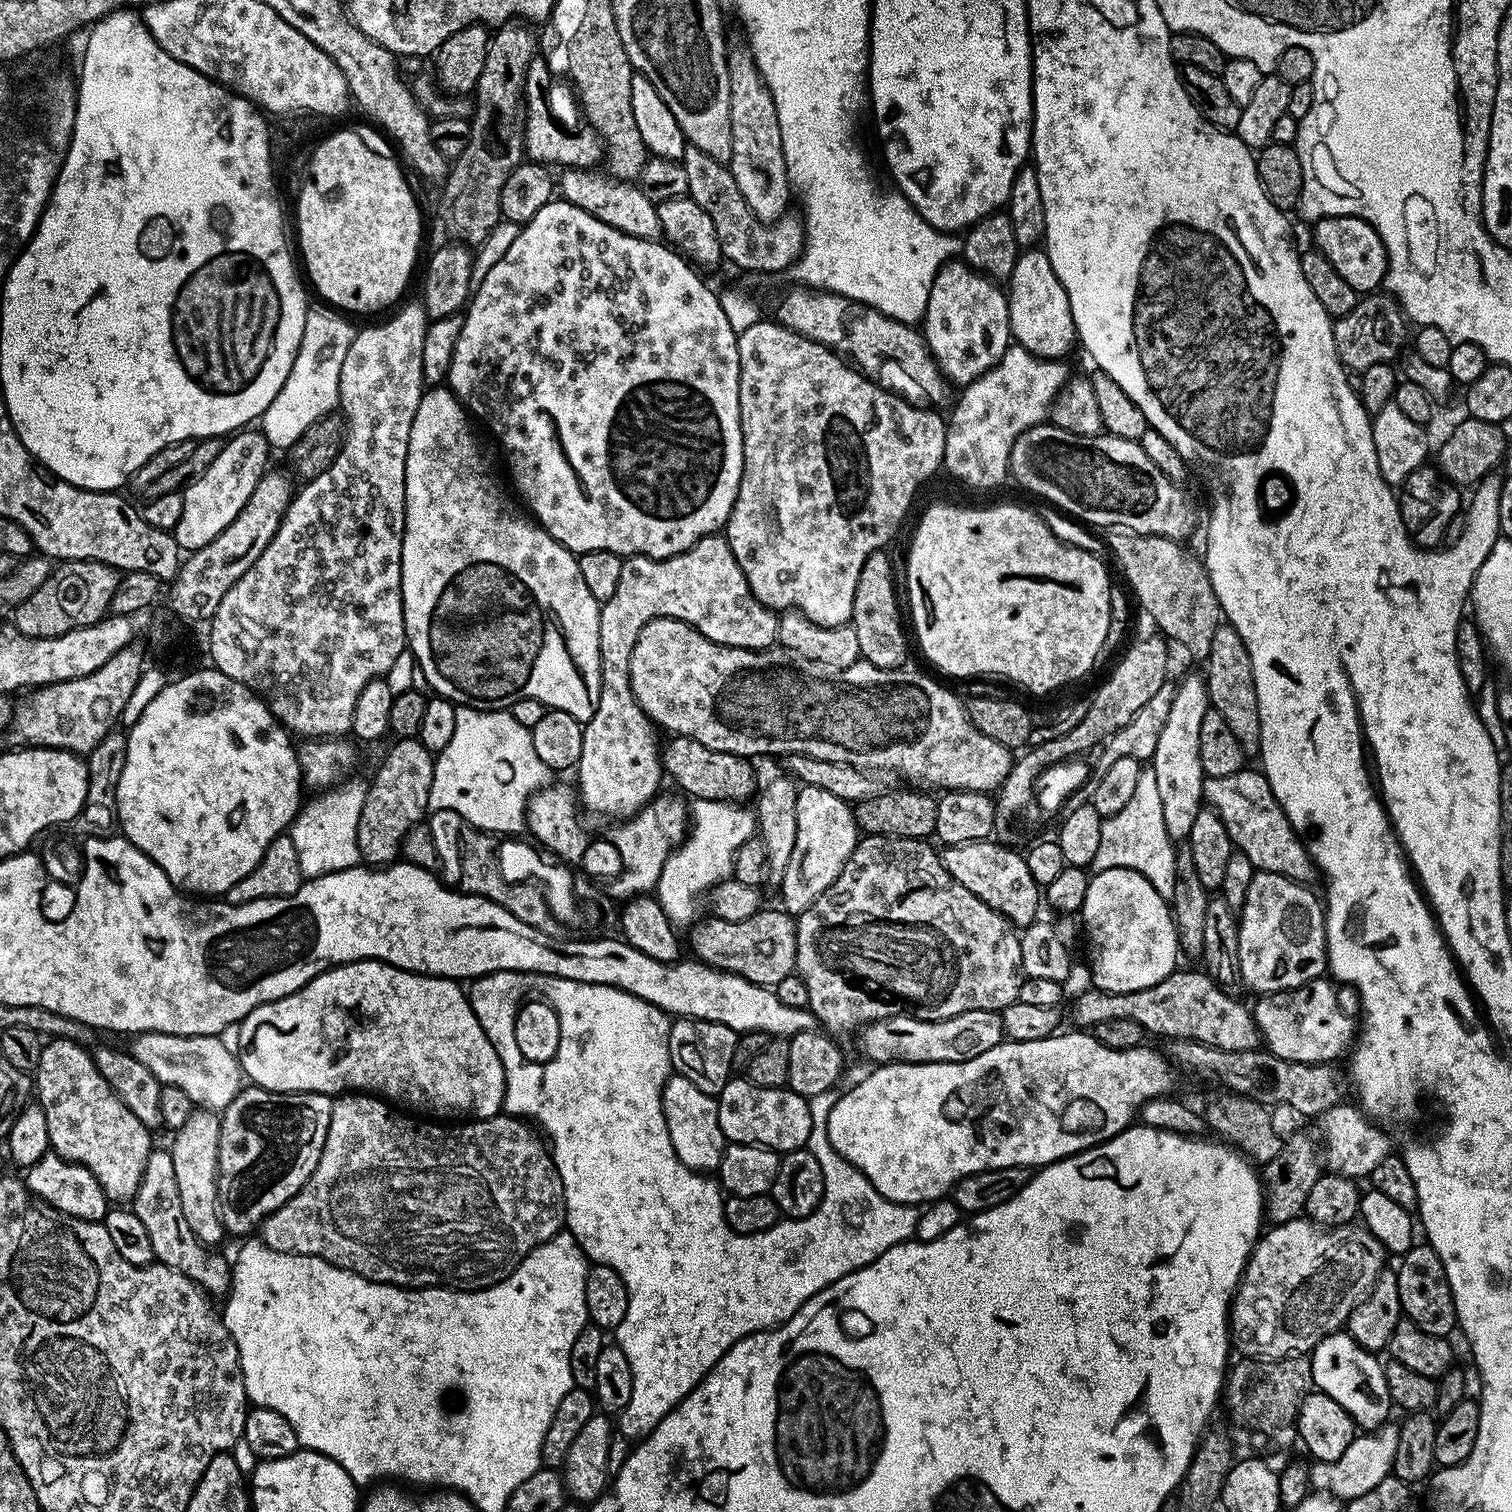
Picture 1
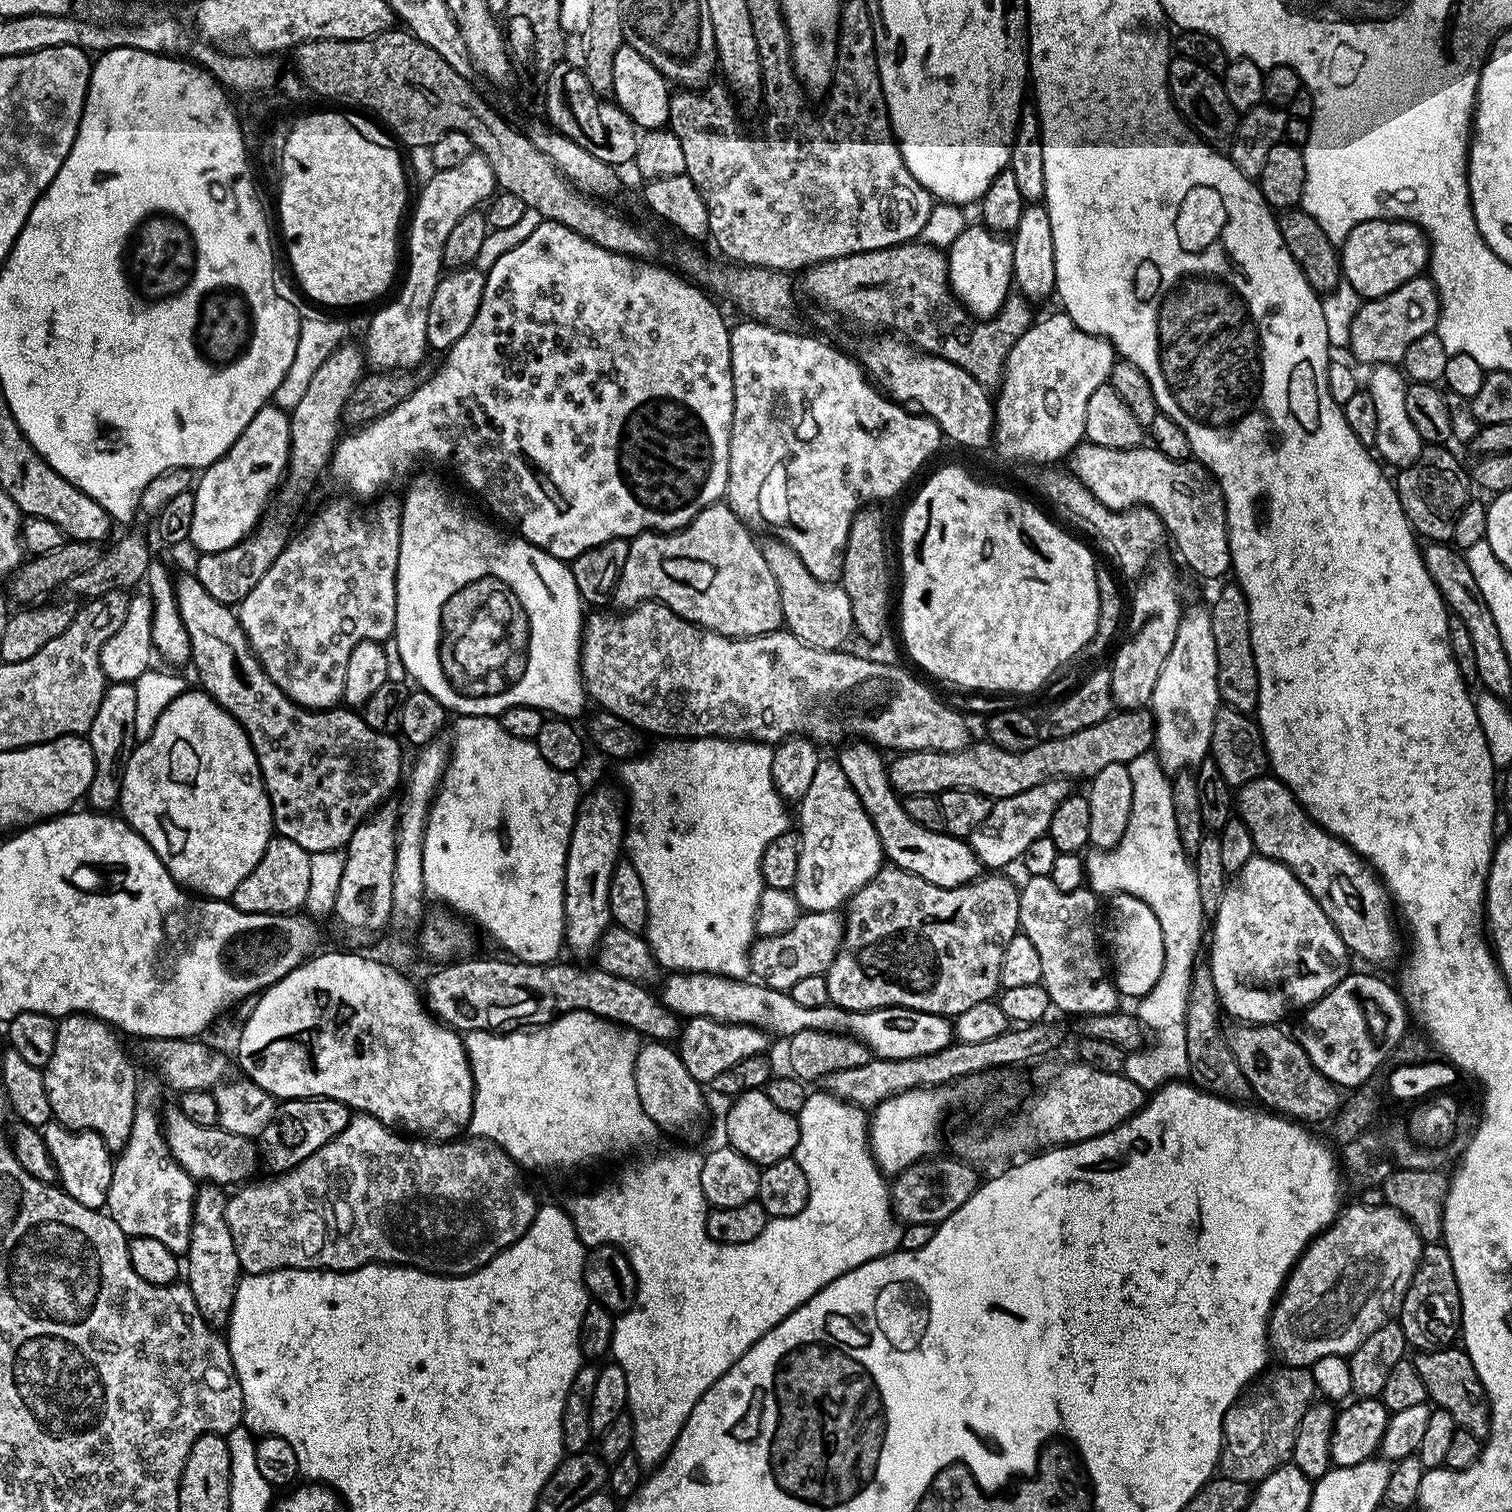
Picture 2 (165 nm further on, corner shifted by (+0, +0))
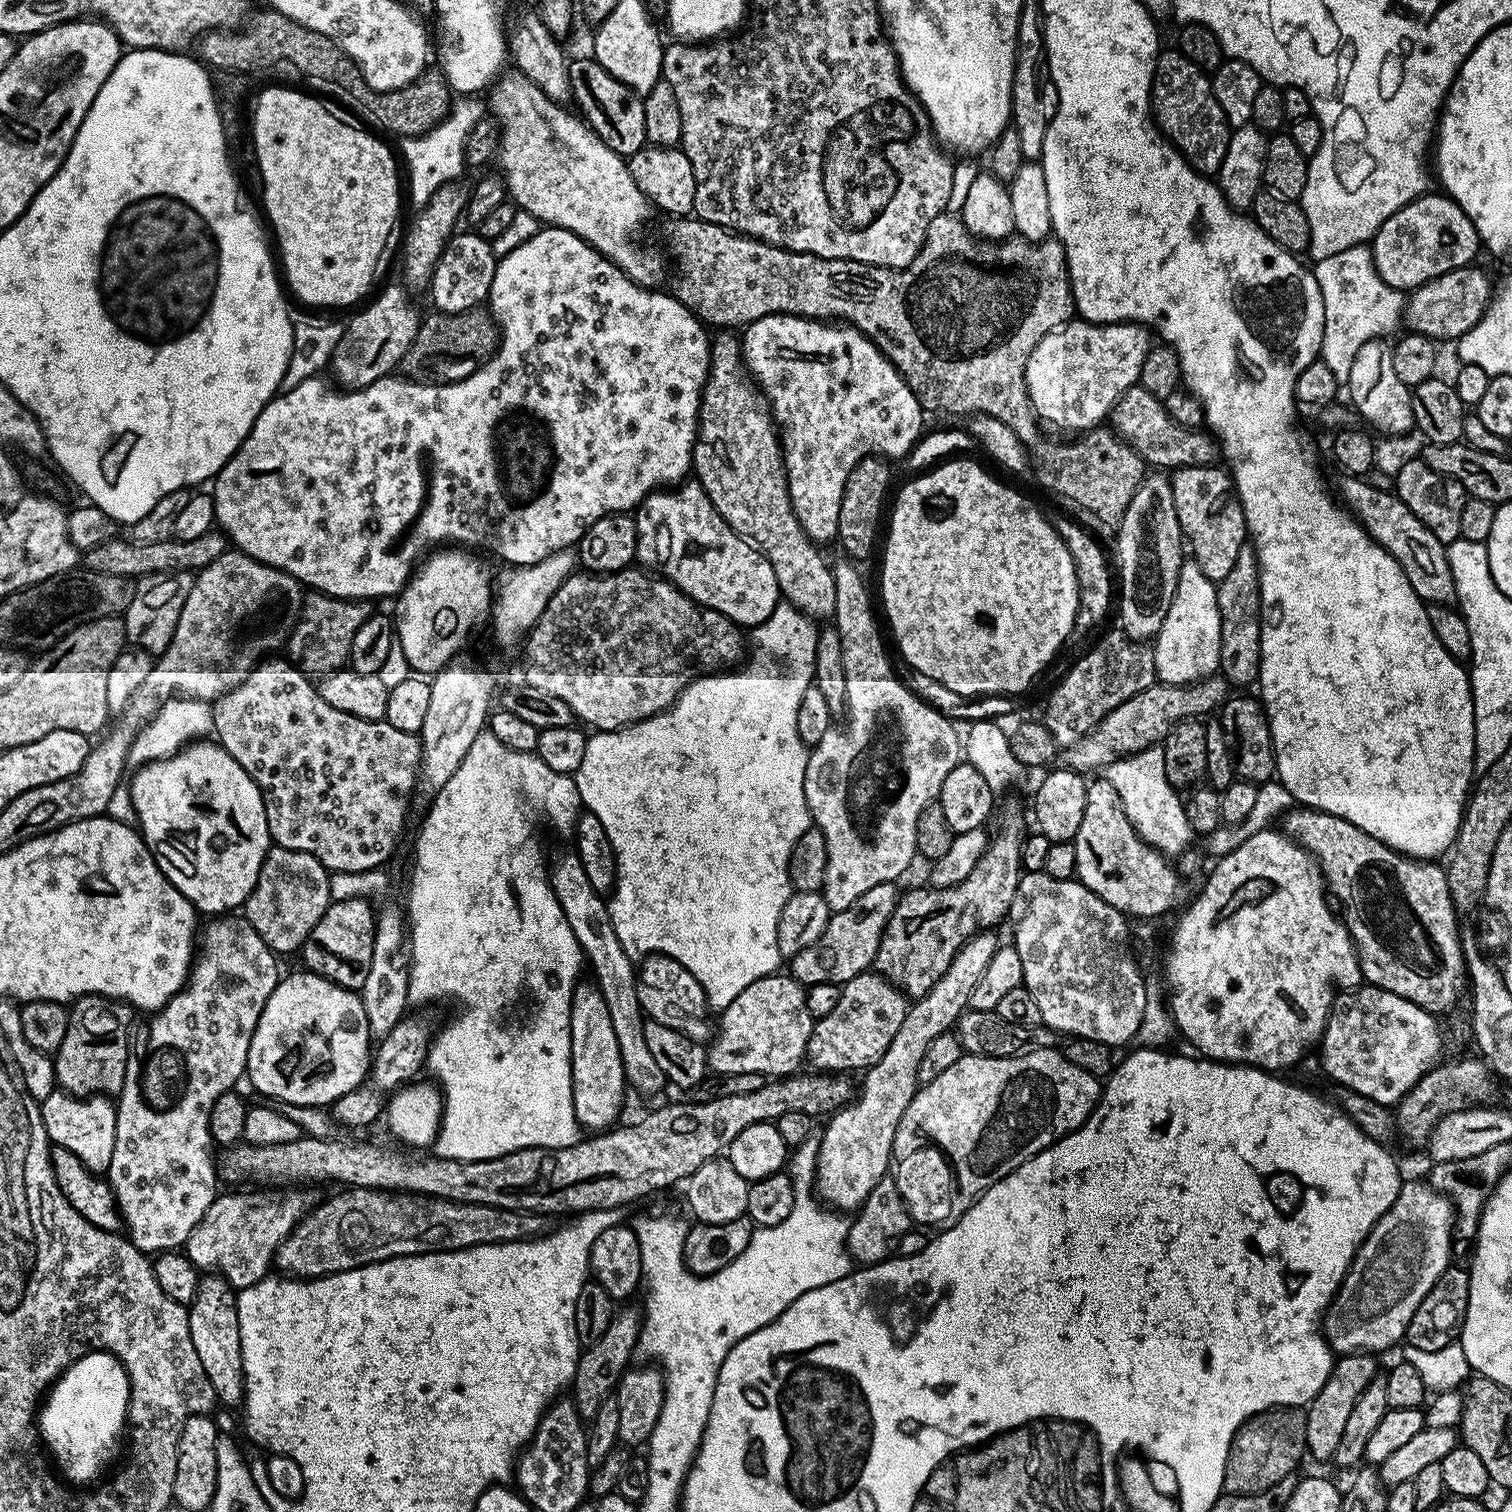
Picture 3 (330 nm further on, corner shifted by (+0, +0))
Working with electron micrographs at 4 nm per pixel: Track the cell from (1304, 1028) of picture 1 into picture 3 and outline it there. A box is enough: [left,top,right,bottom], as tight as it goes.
[1318,986,1446,1106]

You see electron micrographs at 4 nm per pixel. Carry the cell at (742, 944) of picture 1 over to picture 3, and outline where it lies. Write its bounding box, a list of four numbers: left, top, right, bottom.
[790,882,902,986]

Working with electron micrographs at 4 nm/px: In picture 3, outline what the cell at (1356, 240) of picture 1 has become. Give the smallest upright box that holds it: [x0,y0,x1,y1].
[1370,194,1482,290]

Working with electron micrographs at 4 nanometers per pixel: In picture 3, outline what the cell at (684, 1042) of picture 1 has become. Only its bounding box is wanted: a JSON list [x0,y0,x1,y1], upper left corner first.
[707,974,814,1078]

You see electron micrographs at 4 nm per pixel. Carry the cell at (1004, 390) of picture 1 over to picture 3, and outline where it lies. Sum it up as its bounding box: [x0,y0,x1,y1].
[1026,318,1150,434]

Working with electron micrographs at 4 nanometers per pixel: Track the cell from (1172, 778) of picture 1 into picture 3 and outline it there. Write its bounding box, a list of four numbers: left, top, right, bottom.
[1154,562,1222,684]

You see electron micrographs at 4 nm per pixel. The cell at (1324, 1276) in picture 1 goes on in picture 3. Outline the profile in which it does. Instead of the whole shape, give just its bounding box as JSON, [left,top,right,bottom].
[1322,1180,1454,1354]

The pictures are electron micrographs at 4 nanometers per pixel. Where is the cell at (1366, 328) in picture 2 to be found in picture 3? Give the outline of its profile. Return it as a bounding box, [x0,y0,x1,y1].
[1402,266,1494,342]

